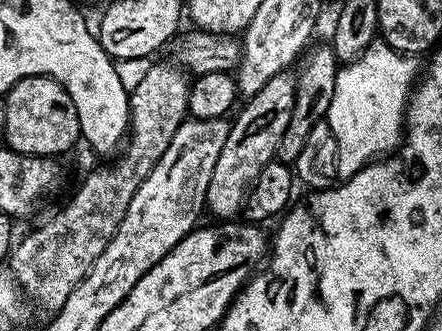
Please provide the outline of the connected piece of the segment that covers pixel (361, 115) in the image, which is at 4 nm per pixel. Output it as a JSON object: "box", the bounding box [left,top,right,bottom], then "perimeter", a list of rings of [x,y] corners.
{"box":[324,38,420,177],"perimeter":[[[379,38],[360,58],[339,67],[332,102],[324,117],[336,138],[339,177],[355,176],[365,164],[391,155],[401,145],[404,113],[420,72],[420,64],[418,68],[414,60],[413,55],[397,52]]]}

